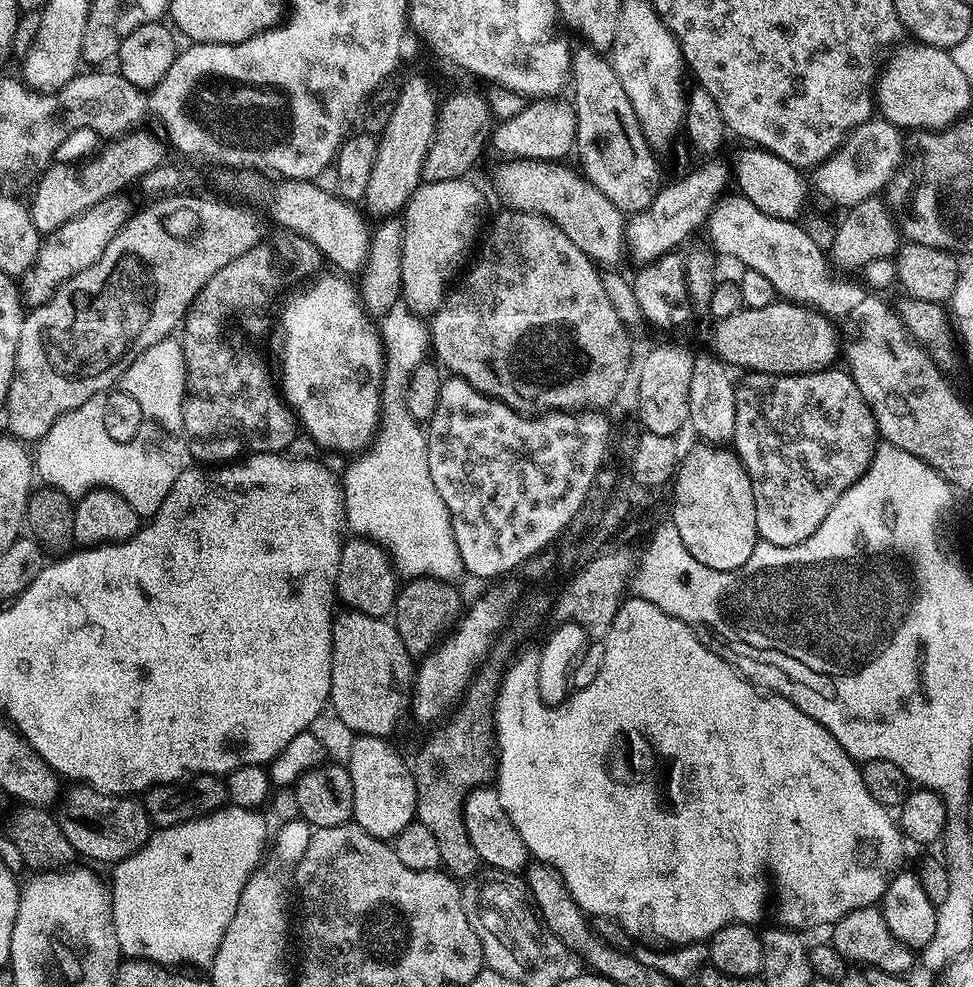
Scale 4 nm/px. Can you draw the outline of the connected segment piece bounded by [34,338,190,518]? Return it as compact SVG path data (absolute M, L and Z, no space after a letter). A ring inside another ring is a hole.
M169 338L154 346L138 352L128 364L128 368L118 381L119 391L130 394L138 402L142 410L142 422L138 434L130 442L119 444L110 438L104 429L104 396L98 395L82 402L74 410L70 410L54 426L50 426L47 434L38 441L34 448L34 472L40 476L49 488L57 488L70 498L85 496L97 488L107 488L116 492L142 518L150 518L166 502L166 494L170 494L170 486L178 482L178 474L182 474L190 466L188 439L184 433L182 422L182 406L186 391L186 373L184 370L184 348L179 339Z

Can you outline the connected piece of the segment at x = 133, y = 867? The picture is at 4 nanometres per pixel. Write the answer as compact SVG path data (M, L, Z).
M225 806L216 812L207 812L193 820L182 822L178 826L156 828L148 837L148 841L132 856L117 860L111 869L110 891L112 893L112 917L114 918L114 934L118 934L118 946L125 957L133 960L153 960L156 964L165 966L188 966L184 964L211 965L214 954L218 954L218 946L222 942L222 934L226 934L226 926L230 926L230 918L234 918L234 910L238 910L238 898L242 898L242 890L246 882L257 871L260 855L264 852L264 843L269 843L270 828L260 817L261 813L255 808L233 808Z

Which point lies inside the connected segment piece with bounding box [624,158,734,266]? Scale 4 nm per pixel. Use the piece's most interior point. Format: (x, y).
(683, 207)

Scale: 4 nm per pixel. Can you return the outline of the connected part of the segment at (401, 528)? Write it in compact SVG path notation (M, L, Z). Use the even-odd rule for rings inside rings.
M394 372L392 388L380 388L380 423L374 443L356 459L360 458L349 466L348 475L342 478L347 527L356 529L357 537L379 544L388 553L392 567L401 577L434 576L459 581L459 576L465 575L464 563L454 542L452 519L446 510L446 502L442 502L434 481L430 479L428 437L421 421L413 419L410 410L404 408L404 403L400 400L400 384L396 384Z

